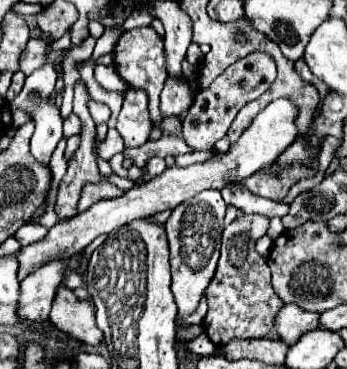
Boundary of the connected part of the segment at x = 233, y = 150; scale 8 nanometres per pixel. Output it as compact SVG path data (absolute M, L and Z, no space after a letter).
M276 99L252 121L252 125L242 133L238 143L234 143L228 149L228 153L214 155L210 161L190 165L190 167L168 167L162 175L150 179L148 183L144 183L140 187L126 191L120 197L102 199L102 201L94 203L88 211L78 213L70 219L58 221L42 241L20 249L18 279L24 279L26 275L30 275L38 267L42 267L46 261L66 259L66 257L72 257L72 255L84 251L84 247L90 245L102 233L120 229L134 219L142 219L142 217L150 217L150 215L166 211L166 209L174 209L180 203L196 197L198 193L202 193L206 189L224 189L228 183L238 181L238 177L250 177L258 169L268 167L274 159L280 157L280 153L284 153L296 141L296 135L298 135L296 125L294 125L296 115L298 115L298 109L294 109L294 105L290 101Z

